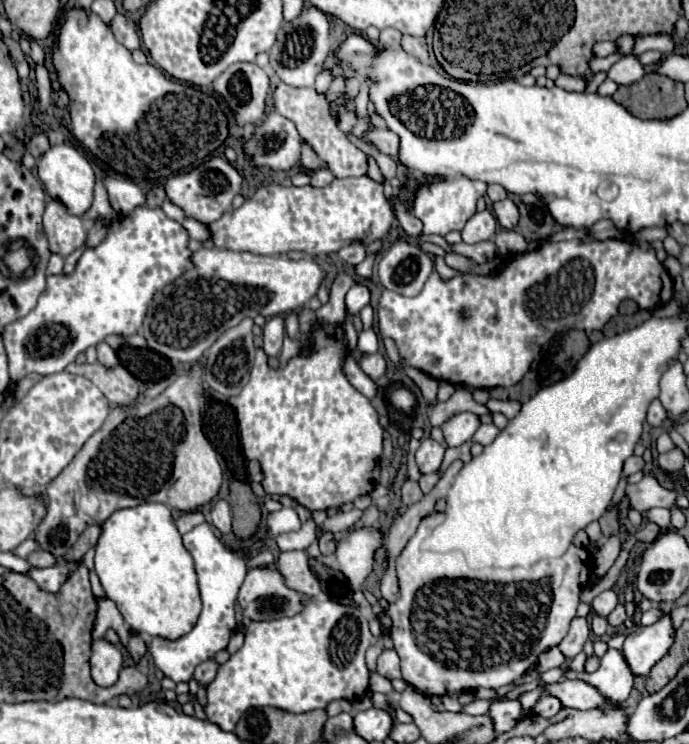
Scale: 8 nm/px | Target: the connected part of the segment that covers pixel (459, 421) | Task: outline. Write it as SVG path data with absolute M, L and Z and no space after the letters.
M458 413L450 421L442 425L444 439L448 447L460 447L462 443L470 441L476 429L480 427L480 417L474 413Z

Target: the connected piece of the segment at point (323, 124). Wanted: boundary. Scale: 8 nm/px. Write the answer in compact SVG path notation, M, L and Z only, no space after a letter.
M278 83L274 91L274 103L278 113L284 117L292 119L296 123L296 129L304 141L308 141L316 155L326 163L326 167L336 175L336 177L358 177L368 171L368 157L364 151L356 151L348 137L338 129L336 119L330 117L330 107L324 95L316 93L312 87L306 89L294 89L290 85Z

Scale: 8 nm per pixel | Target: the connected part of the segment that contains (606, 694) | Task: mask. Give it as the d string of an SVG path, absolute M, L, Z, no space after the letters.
M608 649L608 653L600 659L600 667L594 673L577 673L568 671L566 678L583 680L600 691L600 695L610 703L624 703L632 691L634 675L628 669L622 653L618 649Z

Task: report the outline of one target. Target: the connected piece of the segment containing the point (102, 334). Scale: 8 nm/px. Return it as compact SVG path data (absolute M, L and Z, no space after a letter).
M138 205L132 213L112 219L106 239L100 245L86 249L70 275L62 273L48 277L48 291L40 295L36 309L32 309L20 321L14 321L12 325L6 325L2 329L2 341L8 353L12 383L18 383L30 373L52 375L64 371L66 365L74 363L80 353L84 353L88 347L96 347L108 335L140 333L144 313L148 311L152 297L160 289L164 289L164 285L170 285L172 281L176 281L176 277L184 275L190 269L190 257L192 251L188 249L188 231L178 221L166 217L160 207L152 209L146 205Z

